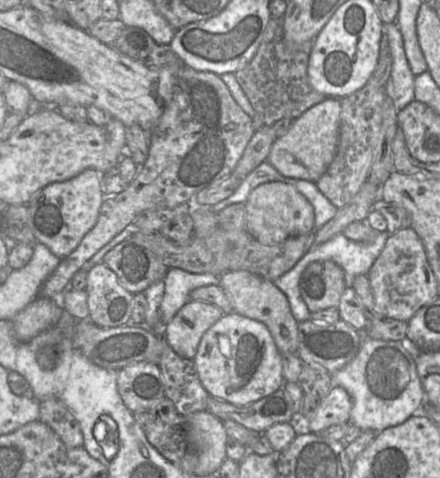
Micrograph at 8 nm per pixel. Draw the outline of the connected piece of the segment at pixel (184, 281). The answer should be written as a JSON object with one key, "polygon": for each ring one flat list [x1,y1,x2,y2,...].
{"polygon":[[169,268,164,277,164,294,160,304,160,320,164,326,190,299,190,292,207,285,219,285,219,277,212,273,191,273,180,268]]}

